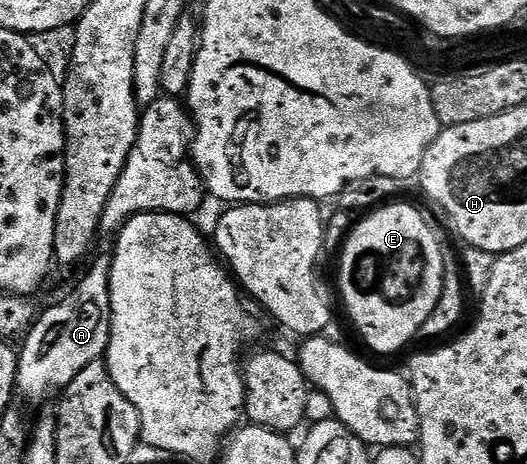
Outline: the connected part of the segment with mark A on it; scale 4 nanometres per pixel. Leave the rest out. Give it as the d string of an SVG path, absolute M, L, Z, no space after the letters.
M105 258L93 266L73 296L41 315L23 337L24 349L18 352L16 386L28 400L44 400L55 392L63 393L86 366L97 363L107 353L112 333L112 261Z

